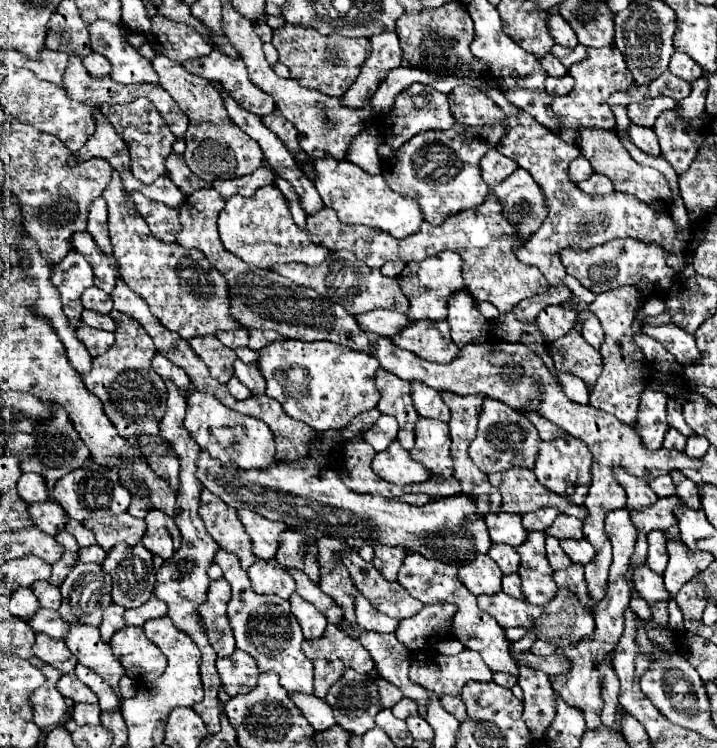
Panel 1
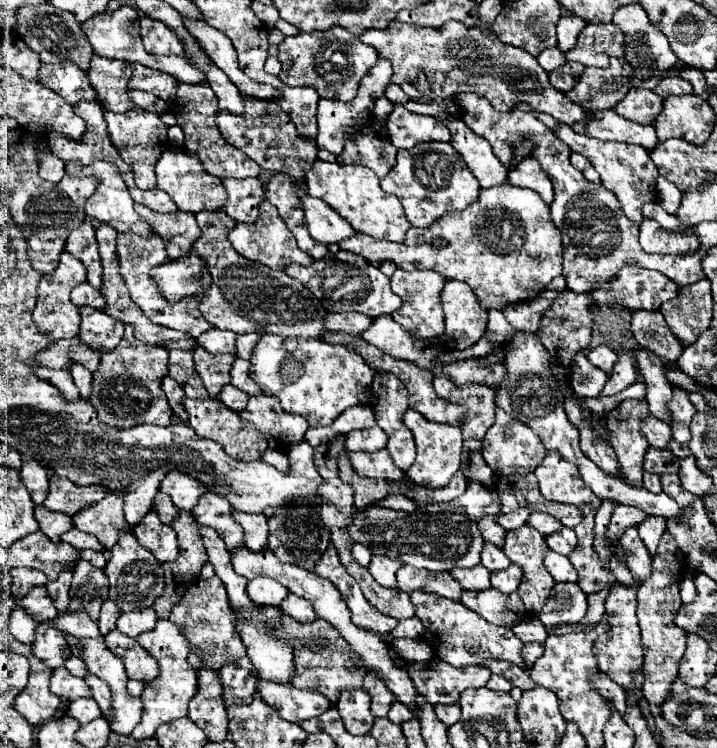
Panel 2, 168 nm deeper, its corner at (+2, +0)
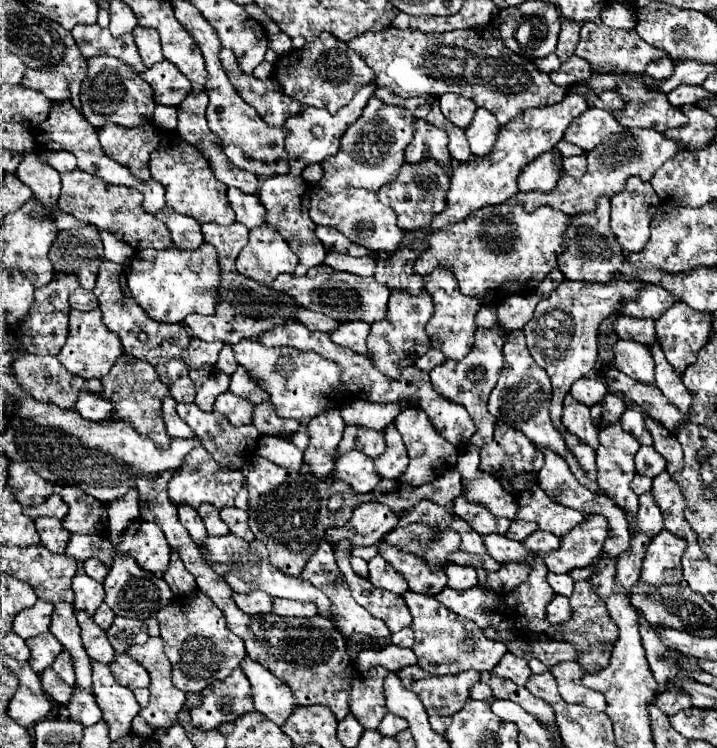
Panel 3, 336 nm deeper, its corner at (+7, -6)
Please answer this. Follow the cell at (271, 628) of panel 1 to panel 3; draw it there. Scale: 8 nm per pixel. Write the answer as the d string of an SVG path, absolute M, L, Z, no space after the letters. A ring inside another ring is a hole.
M181 504L181 506L179 506L179 520L181 520L181 524L189 530L189 534L191 534L193 540L195 540L195 544L201 546L201 544L205 542L207 530L205 530L205 526L203 526L203 522L201 522L197 510L191 508L189 504Z

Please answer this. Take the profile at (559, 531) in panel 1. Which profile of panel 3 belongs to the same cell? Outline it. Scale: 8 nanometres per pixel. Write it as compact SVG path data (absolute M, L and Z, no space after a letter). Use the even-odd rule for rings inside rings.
M513 520L511 522L511 526L509 526L509 530L505 532L505 536L509 536L511 540L525 540L525 536L529 536L529 534L533 534L537 530L537 524L533 524L533 522L525 522L525 520Z

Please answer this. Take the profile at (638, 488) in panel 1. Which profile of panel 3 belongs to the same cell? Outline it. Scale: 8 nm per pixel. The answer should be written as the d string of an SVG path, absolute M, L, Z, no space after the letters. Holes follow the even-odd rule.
M567 394L563 402L563 426L585 444L597 448L597 428L593 428L589 408L577 402L571 394Z

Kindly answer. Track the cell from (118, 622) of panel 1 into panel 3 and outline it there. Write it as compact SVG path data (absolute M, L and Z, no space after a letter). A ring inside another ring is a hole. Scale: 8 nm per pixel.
M105 602L99 606L99 610L97 610L97 612L95 612L95 616L93 616L95 624L97 624L97 626L101 626L103 630L107 630L107 628L111 626L113 618L115 618L115 614L113 614L113 610L111 610Z

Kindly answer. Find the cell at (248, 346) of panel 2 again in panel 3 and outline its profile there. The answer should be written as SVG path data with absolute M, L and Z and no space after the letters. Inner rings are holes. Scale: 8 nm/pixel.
M225 344L223 346L223 350L221 350L221 354L219 354L219 360L217 360L217 364L215 364L221 372L225 372L227 376L231 376L235 370L237 370L237 362L233 360L233 350L231 350L231 344Z

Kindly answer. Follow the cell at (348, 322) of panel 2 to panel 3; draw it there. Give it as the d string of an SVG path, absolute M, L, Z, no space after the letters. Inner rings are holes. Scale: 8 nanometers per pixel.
M299 308L297 310L297 320L307 326L309 330L319 330L319 332L333 332L333 328L337 328L337 320L321 314L321 312L313 312L307 308Z

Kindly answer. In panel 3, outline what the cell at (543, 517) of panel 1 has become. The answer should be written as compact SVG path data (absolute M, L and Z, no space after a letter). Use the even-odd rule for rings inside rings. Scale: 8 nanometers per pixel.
M457 496L453 500L453 512L459 514L459 518L463 518L479 534L505 534L511 524L511 520L493 516L485 506L469 502L465 496Z

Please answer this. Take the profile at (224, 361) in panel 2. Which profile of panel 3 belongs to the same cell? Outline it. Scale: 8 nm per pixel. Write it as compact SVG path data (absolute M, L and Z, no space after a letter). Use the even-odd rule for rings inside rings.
M197 368L189 372L191 380L195 382L197 388L197 406L203 412L213 410L213 402L219 394L229 390L229 376L225 376L223 372L217 372L217 368Z

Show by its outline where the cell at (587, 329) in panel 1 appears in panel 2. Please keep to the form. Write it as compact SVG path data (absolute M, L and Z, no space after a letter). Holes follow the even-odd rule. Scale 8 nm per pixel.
M598 344L596 348L588 350L586 356L588 356L588 360L590 360L594 366L602 368L602 370L608 372L608 374L610 374L610 366L614 366L614 358L616 358L614 350L610 350L610 348L604 346L604 344Z

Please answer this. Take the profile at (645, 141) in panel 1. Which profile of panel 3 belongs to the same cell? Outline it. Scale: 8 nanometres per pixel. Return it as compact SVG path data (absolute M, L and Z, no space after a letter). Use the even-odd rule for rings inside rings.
M589 108L569 124L563 140L577 144L585 152L589 152L599 144L599 140L603 140L609 134L617 134L621 130L623 126L617 124L617 120L609 112Z

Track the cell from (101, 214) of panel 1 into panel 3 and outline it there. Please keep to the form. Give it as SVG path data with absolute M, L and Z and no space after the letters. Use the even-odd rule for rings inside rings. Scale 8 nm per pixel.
M109 260L101 262L97 286L93 292L99 300L99 308L103 312L103 322L113 334L119 336L119 340L123 344L123 352L155 366L159 380L169 386L175 402L195 402L195 386L189 378L189 368L181 360L181 352L187 348L187 344L191 340L187 328L183 324L161 324L161 322L151 320L145 314L145 310L137 304L137 300L133 300L133 296L129 296L129 290L125 288L125 270L123 270L123 266L119 266L115 262L109 262Z

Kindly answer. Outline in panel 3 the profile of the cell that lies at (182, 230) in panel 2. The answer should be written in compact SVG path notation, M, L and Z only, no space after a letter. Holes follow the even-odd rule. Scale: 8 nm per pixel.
M165 208L159 212L159 218L169 226L173 244L177 244L179 248L197 248L203 244L201 224L193 216L185 216Z

